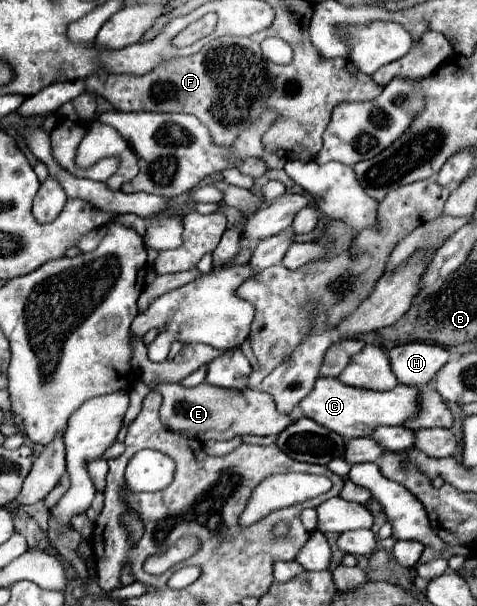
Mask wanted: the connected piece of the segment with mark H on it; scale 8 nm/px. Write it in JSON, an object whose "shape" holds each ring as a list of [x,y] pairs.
{"shape":[[[405,343],[389,351],[391,369],[399,383],[411,387],[427,385],[437,371],[447,363],[449,351],[441,345],[429,343]]]}

